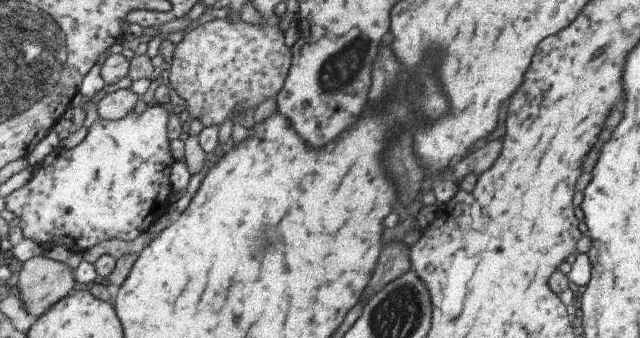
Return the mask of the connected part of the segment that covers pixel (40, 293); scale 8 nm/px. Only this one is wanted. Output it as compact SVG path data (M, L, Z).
M44 254L25 261L17 276L23 309L33 317L44 315L57 301L67 297L71 289L78 287L74 271L66 263L46 258Z

